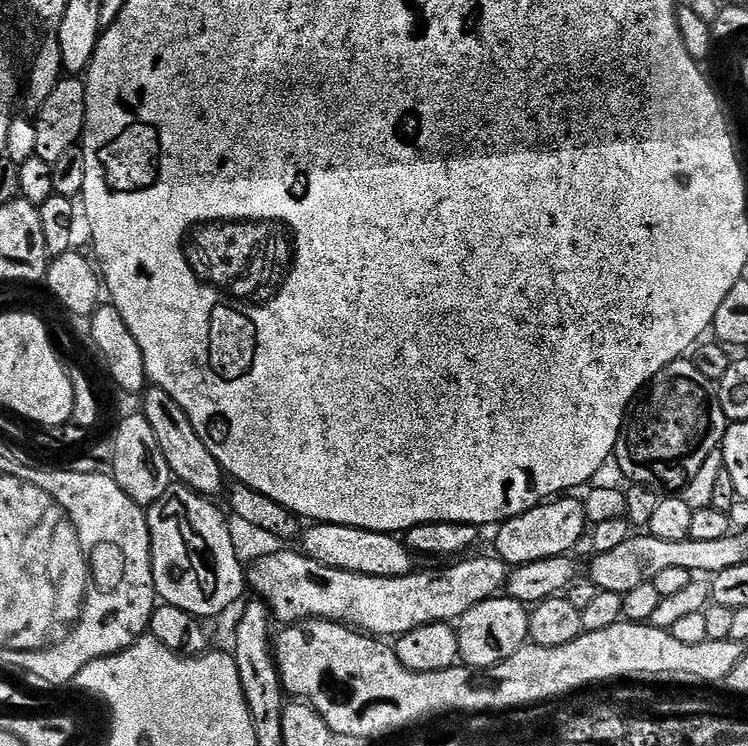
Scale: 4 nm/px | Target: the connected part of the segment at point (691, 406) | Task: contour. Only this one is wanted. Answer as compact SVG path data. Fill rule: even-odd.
M681 358L673 364L667 364L654 379L648 381L639 397L639 404L640 408L631 409L630 419L621 431L614 453L614 464L616 460L617 466L636 484L649 484L652 488L683 485L694 474L698 474L707 460L713 459L715 452L712 451L715 448L717 451L724 443L730 421L722 414L717 385L706 378L706 374L699 372L691 359Z

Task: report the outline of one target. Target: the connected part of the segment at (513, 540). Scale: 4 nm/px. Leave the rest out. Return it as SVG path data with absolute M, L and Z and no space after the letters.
M568 494L563 498L553 498L538 505L537 508L526 510L521 516L503 521L495 529L495 532L497 531L495 555L509 566L515 566L515 564L530 566L546 558L569 555L573 551L571 548L583 536L585 539L590 528L583 503L572 496L575 495Z

